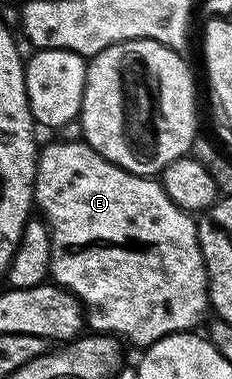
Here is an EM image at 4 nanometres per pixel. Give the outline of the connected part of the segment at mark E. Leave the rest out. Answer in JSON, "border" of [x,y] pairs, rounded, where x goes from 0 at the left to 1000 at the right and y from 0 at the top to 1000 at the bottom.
{"border":[[[358,367],[319,372],[228,369],[228,383],[207,383],[168,396],[155,417],[155,496],[147,501],[147,541],[181,559],[185,580],[207,588],[207,607],[224,623],[224,715],[220,739],[259,760],[293,765],[345,792],[362,807],[371,858],[392,876],[470,881],[522,902],[556,900],[569,910],[634,916],[659,910],[681,894],[698,894],[737,879],[784,879],[849,865],[845,855],[879,836],[879,823],[901,823],[897,802],[897,718],[879,702],[879,675],[853,641],[845,617],[849,575],[810,554],[767,546],[707,501],[685,475],[651,467],[599,467],[543,454],[526,441],[474,430],[422,398],[405,398],[379,375]]]}

